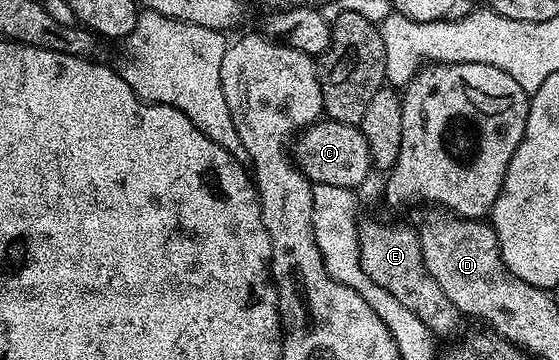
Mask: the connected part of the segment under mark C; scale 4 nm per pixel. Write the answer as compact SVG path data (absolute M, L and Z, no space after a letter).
M320 119L314 125L308 125L294 146L293 157L299 170L315 185L328 185L339 190L358 190L359 184L373 173L369 143L362 128L340 121Z

